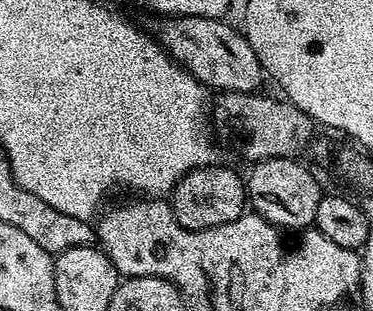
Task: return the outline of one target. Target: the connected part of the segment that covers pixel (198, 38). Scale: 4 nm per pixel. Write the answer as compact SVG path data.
M165 16L155 31L155 39L169 54L169 57L184 66L186 72L198 78L206 88L224 92L247 92L252 94L260 91L263 71L259 64L259 56L255 56L255 48L245 39L244 33L235 31L217 16Z

